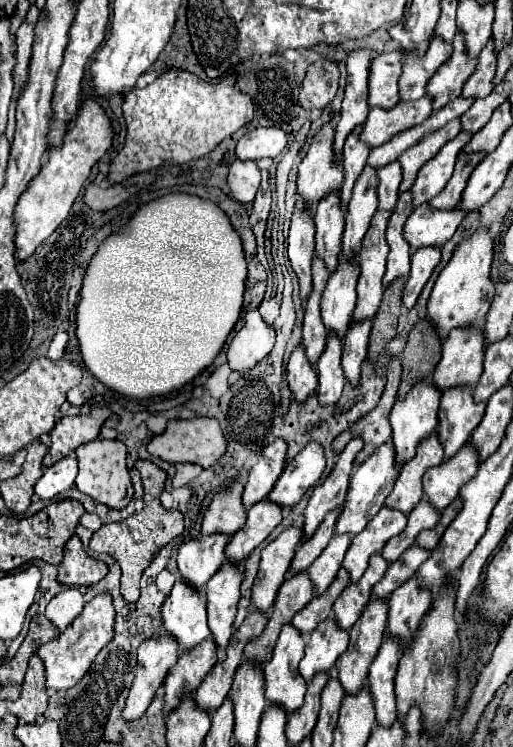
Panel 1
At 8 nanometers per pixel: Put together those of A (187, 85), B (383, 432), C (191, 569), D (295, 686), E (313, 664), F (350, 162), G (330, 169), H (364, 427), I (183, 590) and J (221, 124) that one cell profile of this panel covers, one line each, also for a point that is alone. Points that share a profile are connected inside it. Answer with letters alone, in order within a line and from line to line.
A J
B H
C
D
E
F
G
I

